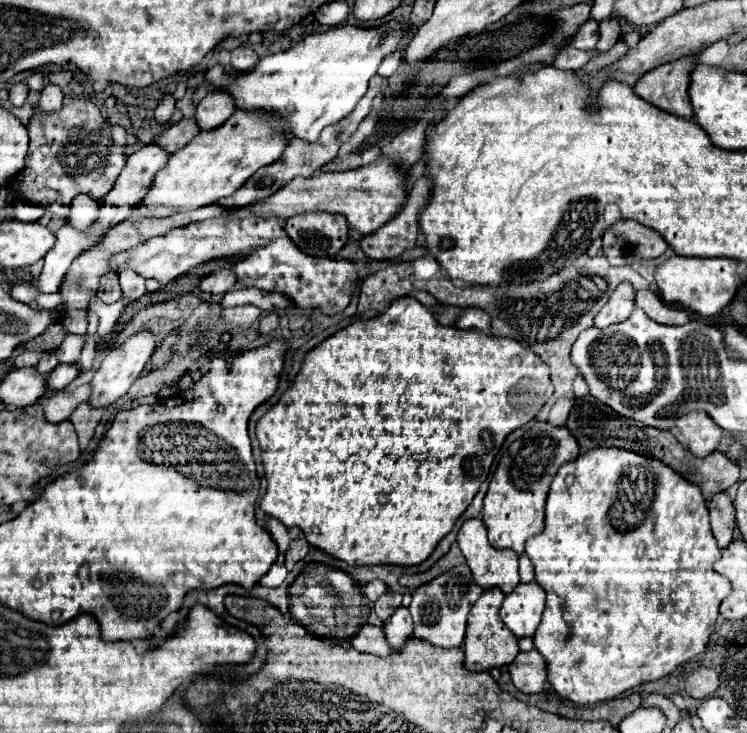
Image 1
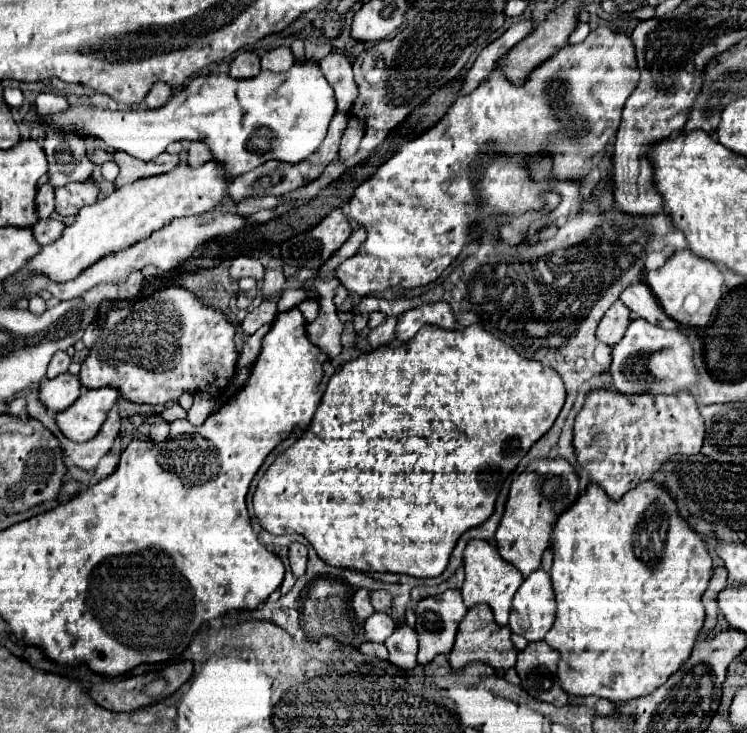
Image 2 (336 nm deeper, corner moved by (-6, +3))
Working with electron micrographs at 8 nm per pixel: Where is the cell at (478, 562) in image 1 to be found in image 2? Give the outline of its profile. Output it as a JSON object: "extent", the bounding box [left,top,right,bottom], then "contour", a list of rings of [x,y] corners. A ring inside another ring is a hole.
{"extent":[462,539,524,625],"contour":[[[482,539],[468,541],[468,545],[464,549],[464,569],[466,569],[466,579],[462,585],[464,605],[474,607],[476,603],[486,603],[494,611],[494,621],[498,625],[508,625],[510,601],[524,581],[522,573],[518,573],[518,569],[514,569],[514,565],[510,565],[506,559],[502,559],[490,541],[482,541]]]}

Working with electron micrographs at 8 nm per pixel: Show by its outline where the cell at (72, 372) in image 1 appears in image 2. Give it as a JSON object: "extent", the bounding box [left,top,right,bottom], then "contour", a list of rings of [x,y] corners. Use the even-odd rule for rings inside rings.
{"extent":[80,287,236,403],"contour":[[[170,287],[138,299],[126,309],[108,313],[98,341],[80,367],[80,383],[86,389],[112,385],[134,403],[178,401],[184,391],[208,391],[220,395],[236,373],[234,327],[220,311],[206,307],[194,293]]]}

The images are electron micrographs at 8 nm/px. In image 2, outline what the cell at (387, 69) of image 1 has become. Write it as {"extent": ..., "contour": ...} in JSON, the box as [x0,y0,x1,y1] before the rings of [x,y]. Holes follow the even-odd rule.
{"extent":[320,53,358,113],"contour":[[[328,53],[320,61],[320,67],[328,77],[330,85],[334,87],[338,109],[348,113],[350,105],[354,105],[354,97],[358,95],[358,85],[354,85],[352,69],[348,69],[348,57],[340,53]]]}

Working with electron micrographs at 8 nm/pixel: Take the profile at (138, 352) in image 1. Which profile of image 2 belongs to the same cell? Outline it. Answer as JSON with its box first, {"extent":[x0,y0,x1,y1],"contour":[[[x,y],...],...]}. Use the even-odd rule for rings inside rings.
{"extent":[56,387,120,441],"contour":[[[116,387],[82,389],[82,395],[74,401],[74,405],[56,415],[56,423],[68,439],[88,441],[100,431],[118,397],[120,391]]]}

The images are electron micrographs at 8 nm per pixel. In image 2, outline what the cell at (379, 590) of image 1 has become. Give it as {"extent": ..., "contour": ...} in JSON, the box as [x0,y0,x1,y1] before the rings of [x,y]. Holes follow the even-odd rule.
{"extent":[352,589,374,621],"contour":[[[358,589],[352,597],[352,607],[356,611],[356,617],[360,621],[366,621],[374,613],[374,607],[370,603],[370,589]]]}

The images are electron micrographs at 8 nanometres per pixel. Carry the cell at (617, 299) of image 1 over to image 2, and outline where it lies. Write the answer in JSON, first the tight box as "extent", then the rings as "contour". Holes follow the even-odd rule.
{"extent":[596,299,632,345],"contour":[[[618,299],[618,301],[606,311],[606,315],[602,317],[602,321],[600,321],[598,329],[596,329],[598,341],[602,341],[602,343],[606,343],[606,345],[618,343],[618,341],[624,337],[624,331],[626,331],[626,327],[628,327],[630,319],[632,319],[630,309]]]}

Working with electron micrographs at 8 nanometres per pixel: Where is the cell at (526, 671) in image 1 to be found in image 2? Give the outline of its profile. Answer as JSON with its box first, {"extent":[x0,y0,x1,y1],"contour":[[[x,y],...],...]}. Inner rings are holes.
{"extent":[516,643,566,707],"contour":[[[528,643],[528,647],[518,653],[516,671],[528,695],[562,707],[566,705],[566,693],[558,681],[558,657],[560,653],[546,643]]]}

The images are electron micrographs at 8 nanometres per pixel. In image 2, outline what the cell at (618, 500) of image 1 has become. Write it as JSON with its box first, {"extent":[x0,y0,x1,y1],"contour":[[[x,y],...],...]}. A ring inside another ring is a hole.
{"extent":[544,479,712,701],"contour":[[[652,479],[640,481],[638,485],[634,485],[634,489],[622,495],[622,499],[618,501],[610,501],[610,497],[606,497],[606,493],[598,489],[598,485],[588,485],[578,495],[578,499],[556,517],[550,539],[552,539],[550,549],[554,553],[554,565],[552,565],[550,577],[552,577],[552,587],[556,593],[558,611],[556,611],[556,621],[552,629],[546,633],[544,641],[556,651],[560,651],[562,655],[558,663],[558,677],[560,677],[562,689],[570,695],[580,695],[580,697],[594,695],[594,697],[604,697],[610,701],[630,701],[636,697],[650,695],[672,673],[676,673],[682,667],[682,663],[690,657],[692,647],[698,641],[698,635],[704,627],[706,611],[702,605],[702,593],[706,591],[708,581],[712,577],[712,557],[704,545],[704,539],[698,537],[698,533],[694,533],[690,523],[678,513],[678,507],[674,499],[670,497],[670,493],[666,493],[666,489],[658,489],[658,485],[654,485]]]}

